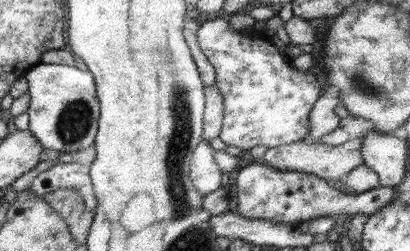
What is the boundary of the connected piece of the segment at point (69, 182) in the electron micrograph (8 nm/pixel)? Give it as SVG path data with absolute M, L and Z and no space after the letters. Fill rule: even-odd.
M73 161L59 162L38 173L28 184L27 189L31 195L42 198L46 193L66 187L75 189L80 194L86 209L90 211L95 209L97 201L89 177L89 165Z

